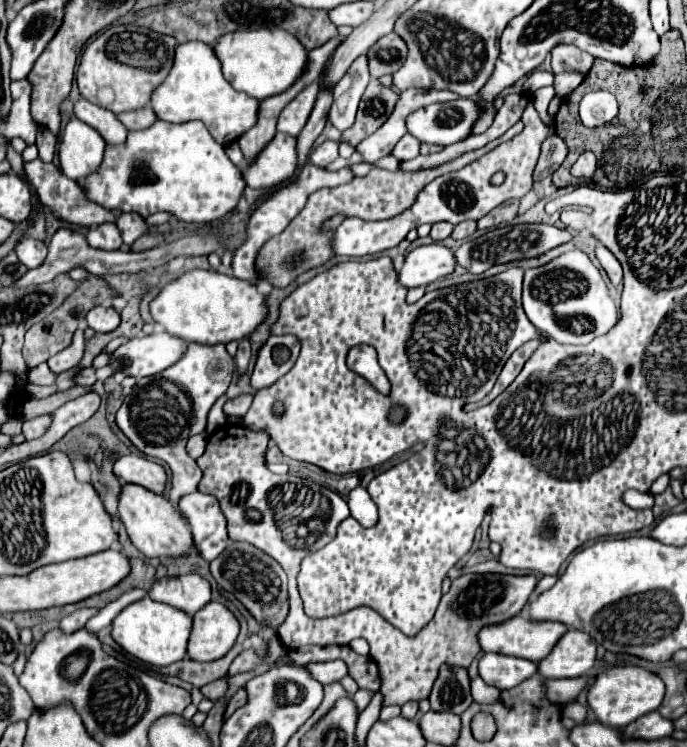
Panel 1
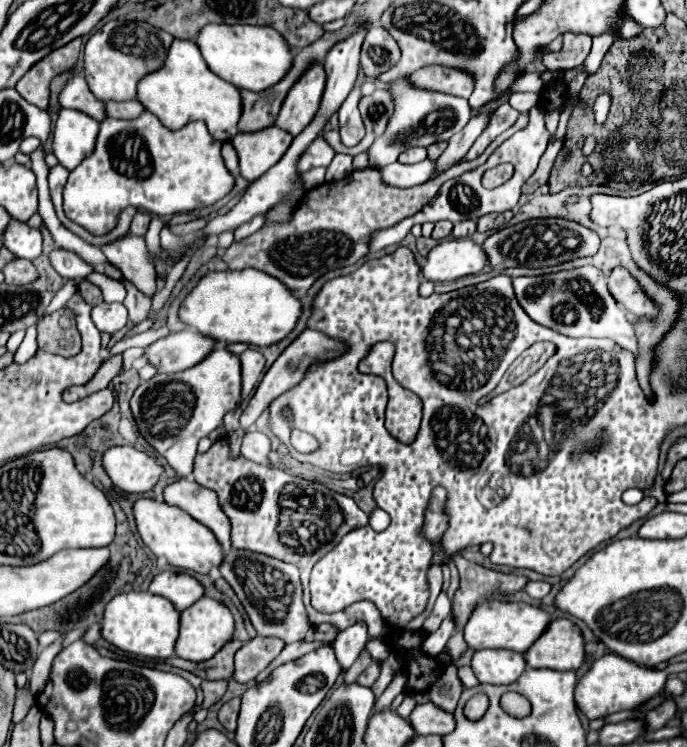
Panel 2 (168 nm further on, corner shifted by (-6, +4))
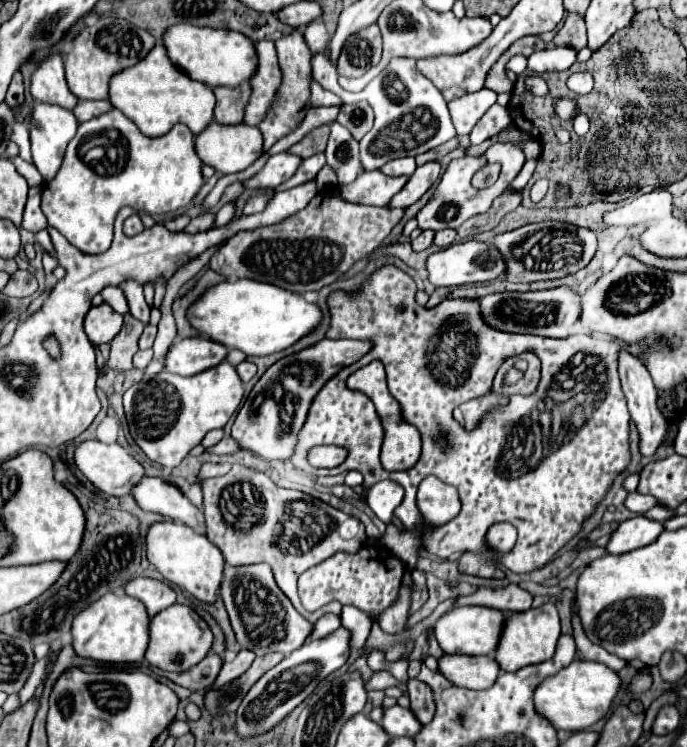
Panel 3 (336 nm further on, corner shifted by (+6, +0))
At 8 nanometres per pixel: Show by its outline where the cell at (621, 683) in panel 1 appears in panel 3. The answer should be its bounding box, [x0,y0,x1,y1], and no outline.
[534,661,622,731]

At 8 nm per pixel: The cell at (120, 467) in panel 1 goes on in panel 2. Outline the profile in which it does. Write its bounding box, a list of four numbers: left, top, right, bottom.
[102,445,162,493]

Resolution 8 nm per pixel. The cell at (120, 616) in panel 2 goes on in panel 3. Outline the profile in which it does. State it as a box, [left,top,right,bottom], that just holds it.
[72,593,150,663]

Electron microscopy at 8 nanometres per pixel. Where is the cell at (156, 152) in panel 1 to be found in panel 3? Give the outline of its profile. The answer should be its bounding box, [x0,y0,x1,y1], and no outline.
[42,109,206,253]

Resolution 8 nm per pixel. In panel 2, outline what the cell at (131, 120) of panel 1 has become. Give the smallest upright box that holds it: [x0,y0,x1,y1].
[106,99,144,119]

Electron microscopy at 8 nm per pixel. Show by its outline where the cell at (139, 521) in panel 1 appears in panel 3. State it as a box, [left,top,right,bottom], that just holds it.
[146,521,224,603]

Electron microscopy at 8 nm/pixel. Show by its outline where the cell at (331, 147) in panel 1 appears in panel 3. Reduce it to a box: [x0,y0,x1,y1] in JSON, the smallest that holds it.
[244,151,302,189]

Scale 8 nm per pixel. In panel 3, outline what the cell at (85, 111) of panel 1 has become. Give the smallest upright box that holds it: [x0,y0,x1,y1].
[30,55,78,109]

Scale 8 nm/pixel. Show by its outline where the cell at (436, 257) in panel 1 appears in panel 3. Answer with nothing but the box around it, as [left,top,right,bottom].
[426,241,504,287]

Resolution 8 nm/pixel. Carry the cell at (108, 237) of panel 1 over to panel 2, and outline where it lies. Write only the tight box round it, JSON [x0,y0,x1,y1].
[102,235,156,297]

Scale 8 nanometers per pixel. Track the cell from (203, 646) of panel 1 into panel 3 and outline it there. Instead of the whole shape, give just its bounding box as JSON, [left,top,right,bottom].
[146,605,212,671]

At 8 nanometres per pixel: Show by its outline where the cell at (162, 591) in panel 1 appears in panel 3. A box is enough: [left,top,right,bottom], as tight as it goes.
[126,577,176,615]

